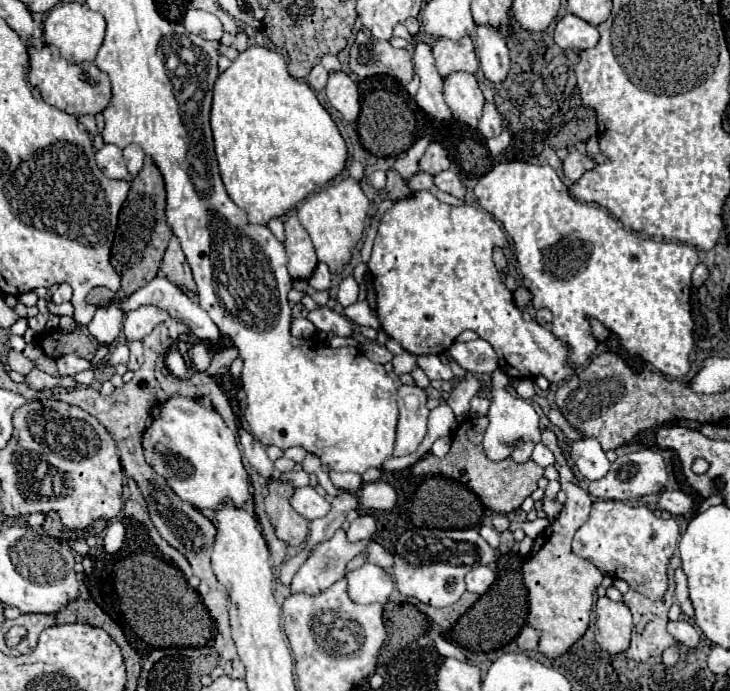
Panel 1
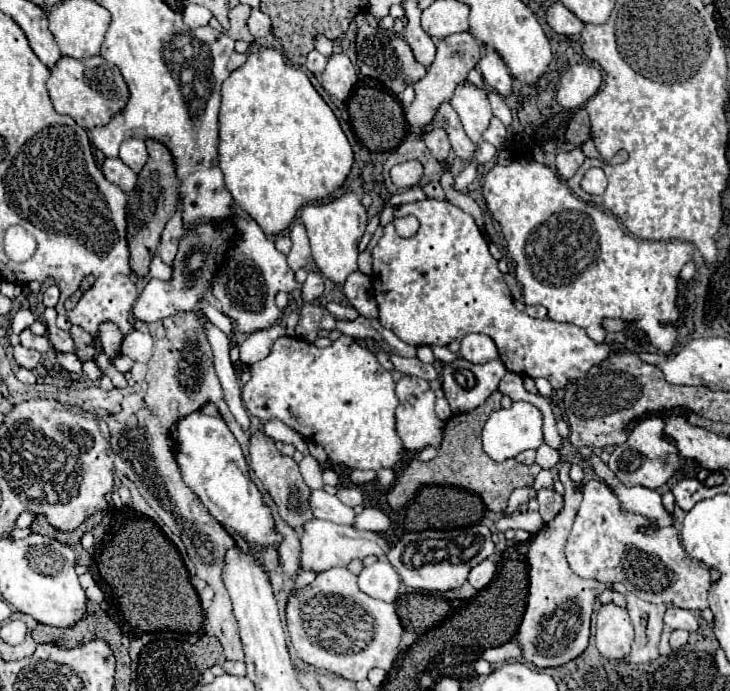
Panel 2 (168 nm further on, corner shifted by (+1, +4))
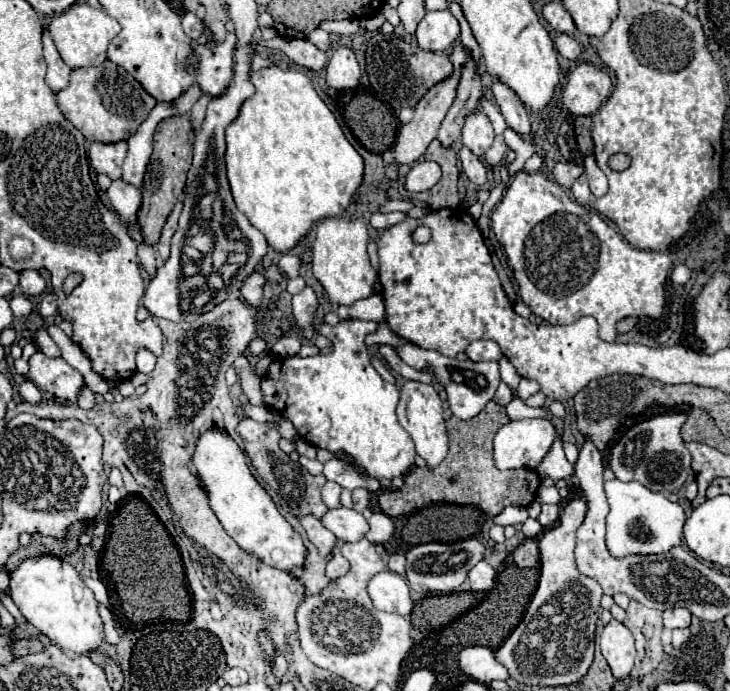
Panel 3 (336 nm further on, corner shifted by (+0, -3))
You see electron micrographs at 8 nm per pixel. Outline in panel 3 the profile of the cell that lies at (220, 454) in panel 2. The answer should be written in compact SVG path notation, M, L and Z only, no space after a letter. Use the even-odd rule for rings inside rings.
M212 427L200 435L196 443L196 451L192 457L198 479L202 481L204 491L208 493L210 507L226 533L250 555L256 555L262 563L272 565L282 571L292 571L302 567L306 557L306 549L302 545L300 535L290 527L290 523L278 513L274 501L264 491L264 487L252 477L244 451L236 445L236 441L222 433L222 429Z

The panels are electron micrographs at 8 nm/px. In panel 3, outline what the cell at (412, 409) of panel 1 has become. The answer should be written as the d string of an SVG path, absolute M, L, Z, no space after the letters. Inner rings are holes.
M408 381L400 389L400 403L398 403L398 421L408 431L416 445L416 453L426 459L428 467L436 467L446 455L448 455L448 437L446 437L446 425L442 419L442 403L438 393L432 385L424 385L418 381Z

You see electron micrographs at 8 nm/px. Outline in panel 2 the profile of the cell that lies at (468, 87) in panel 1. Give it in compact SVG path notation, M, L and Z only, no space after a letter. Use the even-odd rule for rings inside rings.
M465 82L465 84L457 86L451 106L457 112L463 128L465 128L465 134L477 144L483 136L483 130L487 130L489 120L493 118L487 94L479 88L475 88L473 84Z

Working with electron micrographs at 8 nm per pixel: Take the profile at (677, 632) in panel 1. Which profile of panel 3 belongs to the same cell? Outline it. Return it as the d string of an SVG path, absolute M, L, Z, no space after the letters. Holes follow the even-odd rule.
M670 609L670 611L664 611L664 627L668 627L668 629L690 627L690 619L692 619L692 615L688 613L688 609Z

